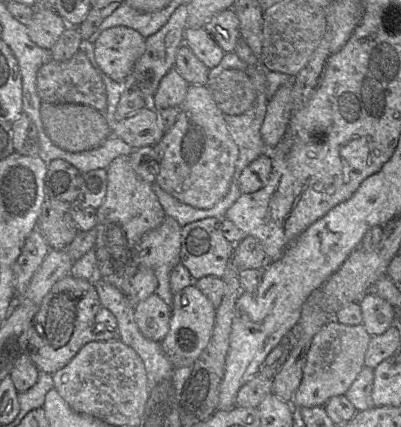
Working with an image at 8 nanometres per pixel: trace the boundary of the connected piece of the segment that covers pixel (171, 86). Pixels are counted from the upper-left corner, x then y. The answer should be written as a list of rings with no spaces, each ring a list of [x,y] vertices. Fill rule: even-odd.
[[[173,67],[160,80],[158,88],[150,100],[155,110],[168,107],[180,107],[186,96],[188,83]]]

